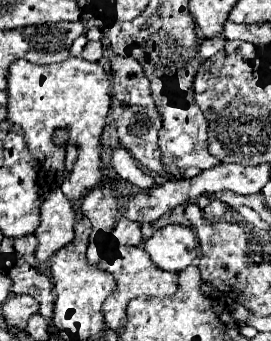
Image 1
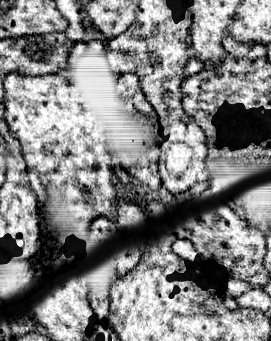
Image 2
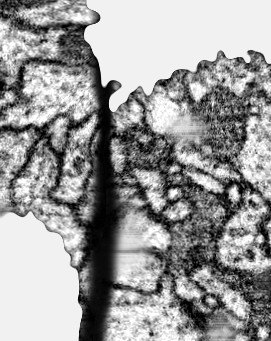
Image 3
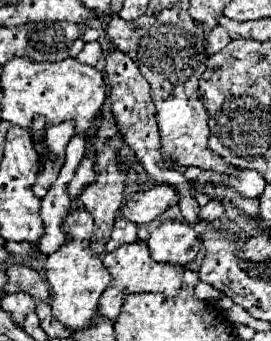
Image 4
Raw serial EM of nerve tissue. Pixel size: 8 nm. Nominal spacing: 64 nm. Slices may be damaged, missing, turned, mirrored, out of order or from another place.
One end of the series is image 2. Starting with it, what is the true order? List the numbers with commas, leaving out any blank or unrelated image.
2, 1, 4, 3

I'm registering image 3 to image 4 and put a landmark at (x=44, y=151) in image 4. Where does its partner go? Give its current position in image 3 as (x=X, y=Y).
(x=65, y=154)

